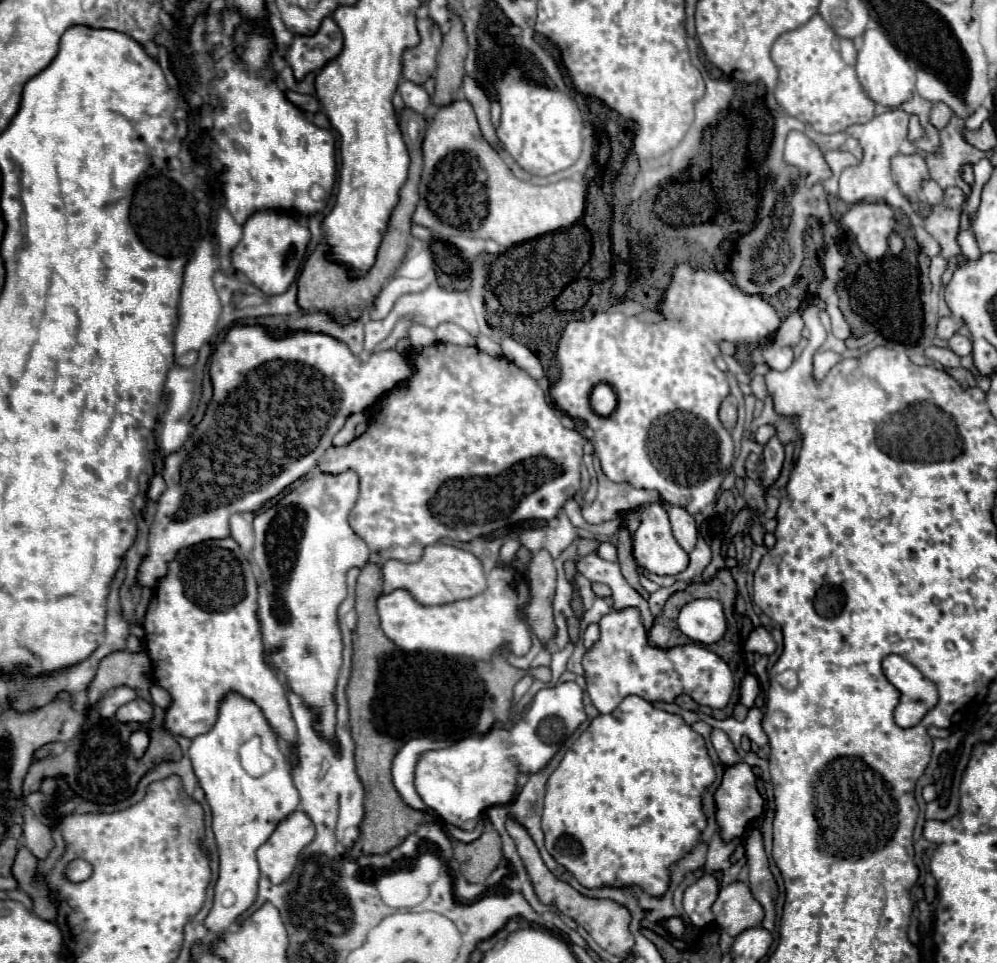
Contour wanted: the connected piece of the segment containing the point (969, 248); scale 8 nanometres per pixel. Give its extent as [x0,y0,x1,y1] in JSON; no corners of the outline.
[957,210,981,260]

